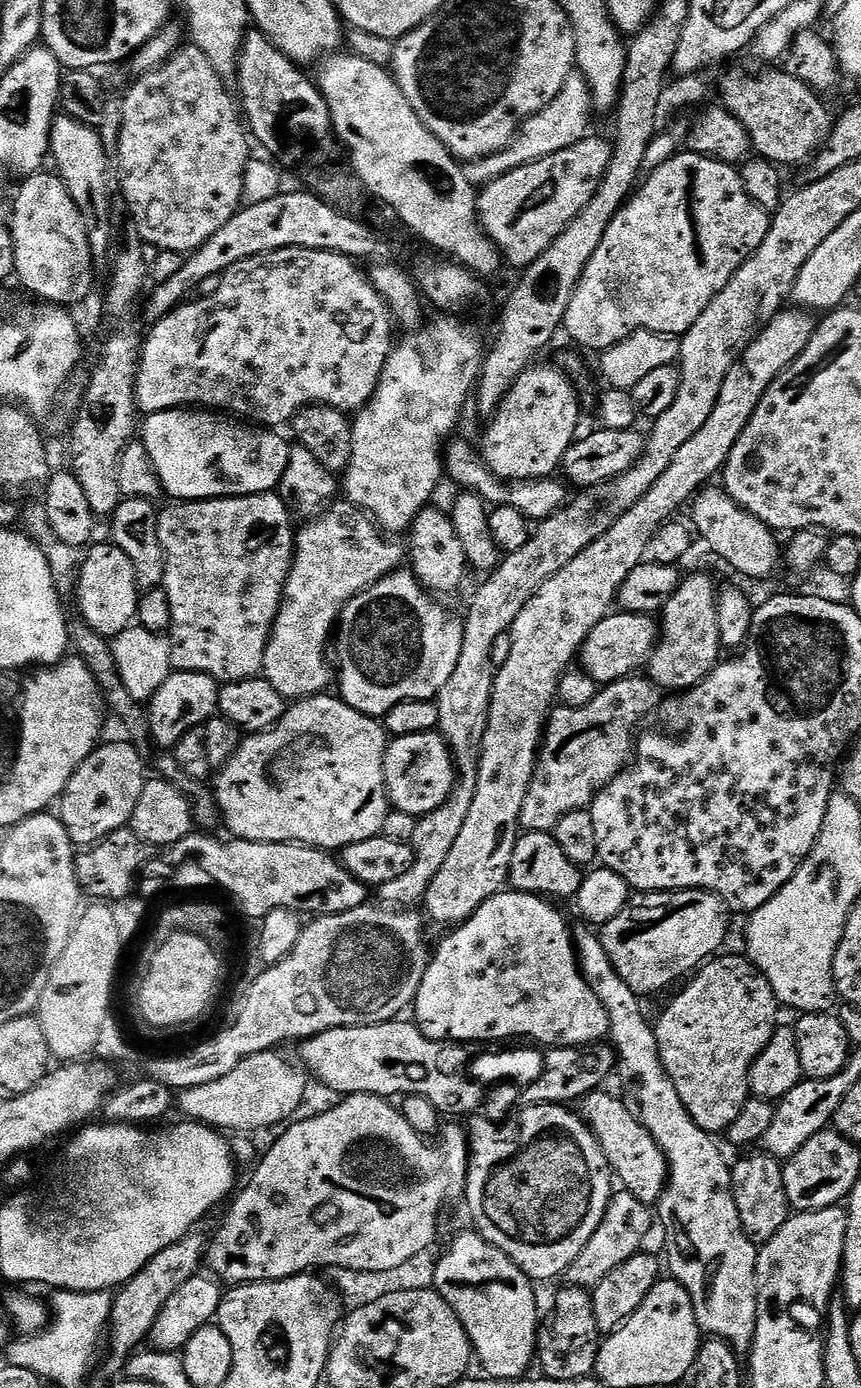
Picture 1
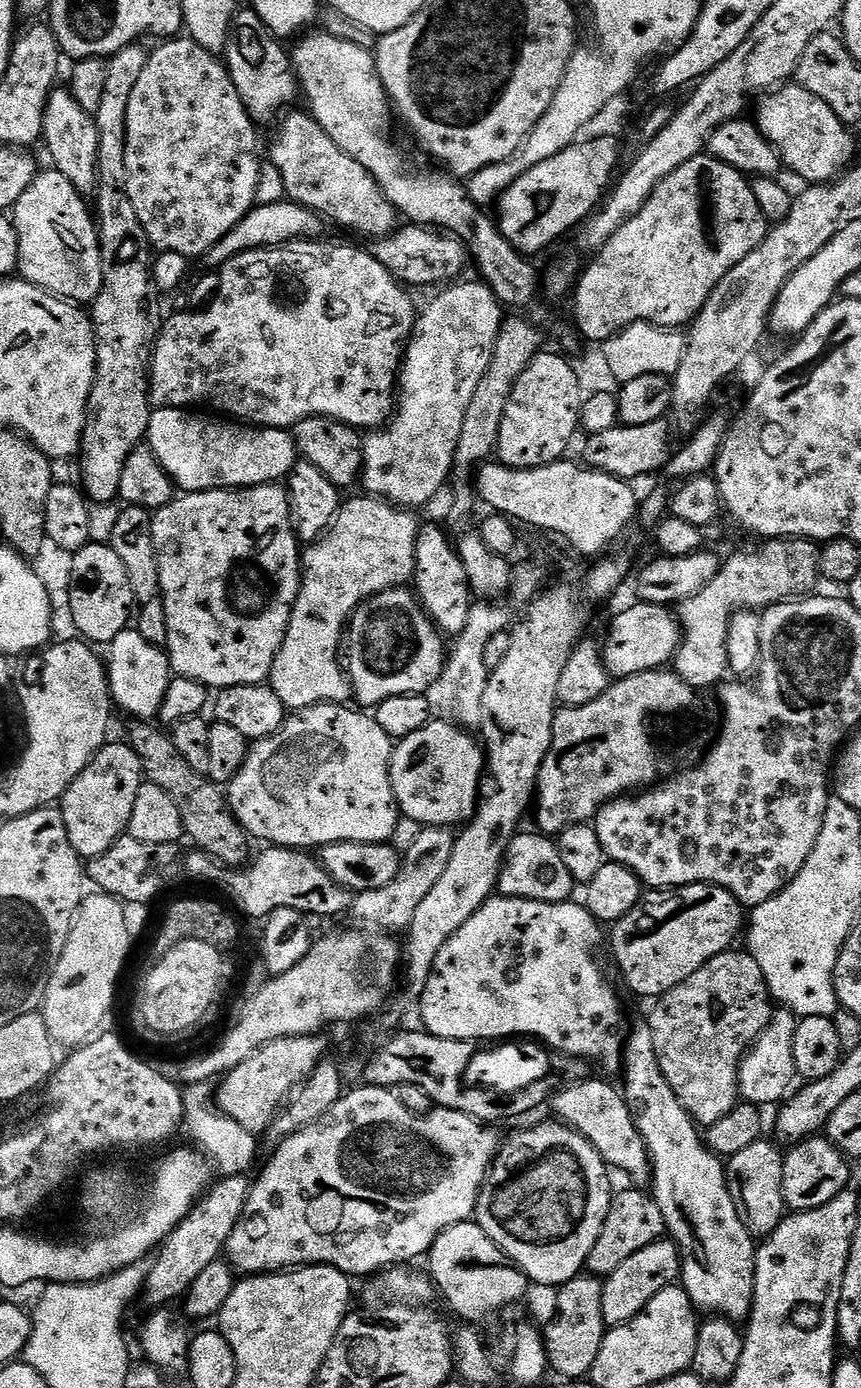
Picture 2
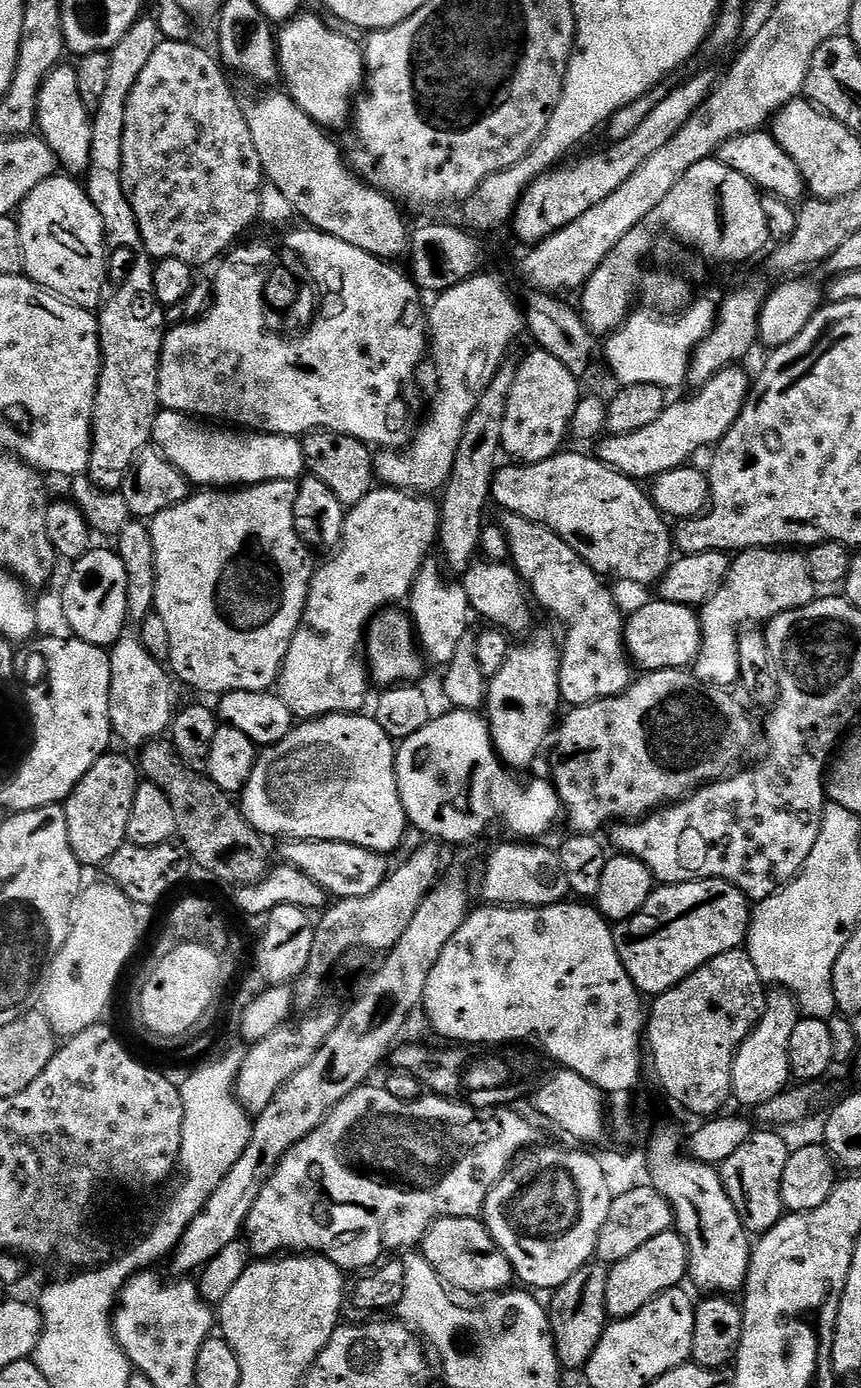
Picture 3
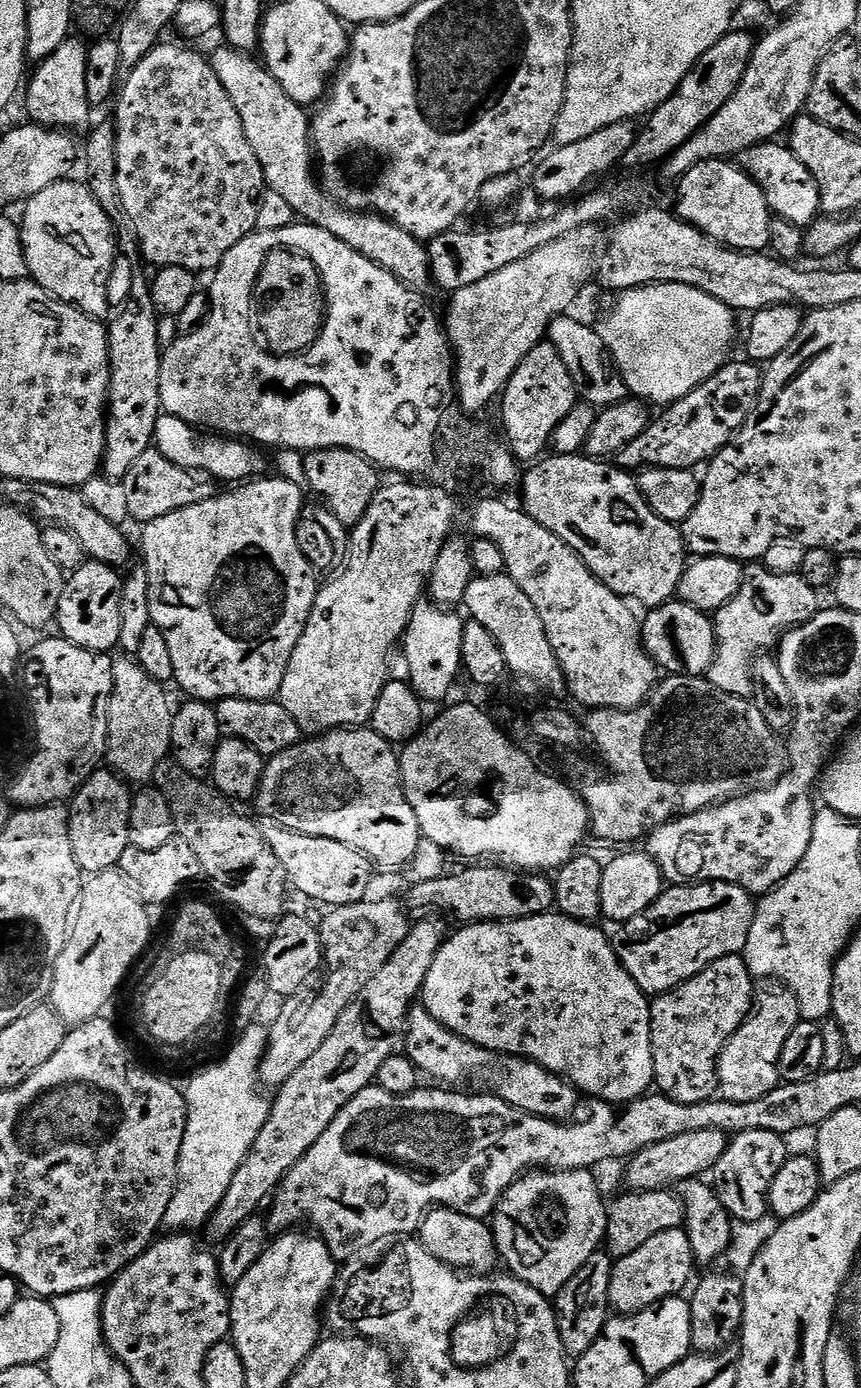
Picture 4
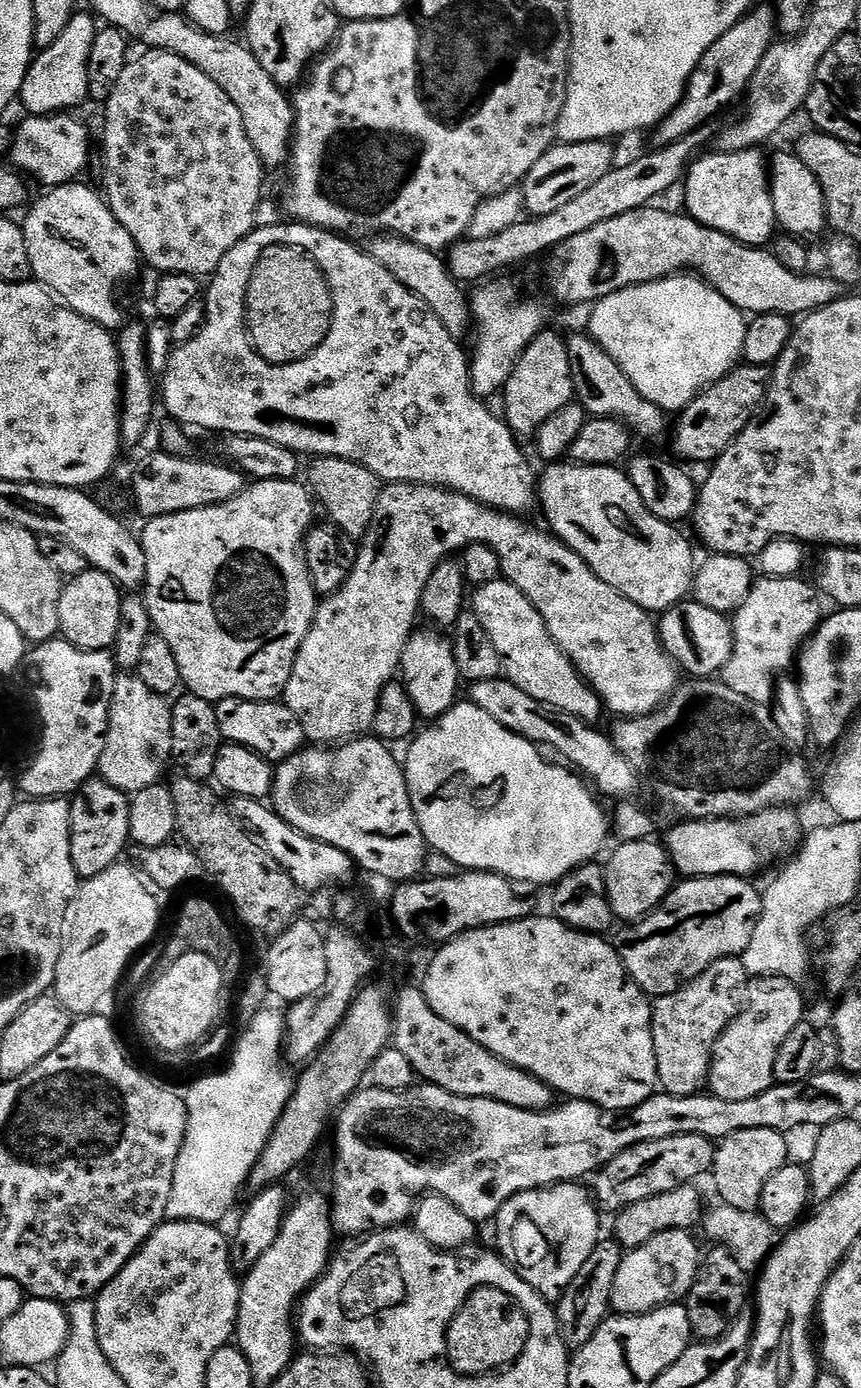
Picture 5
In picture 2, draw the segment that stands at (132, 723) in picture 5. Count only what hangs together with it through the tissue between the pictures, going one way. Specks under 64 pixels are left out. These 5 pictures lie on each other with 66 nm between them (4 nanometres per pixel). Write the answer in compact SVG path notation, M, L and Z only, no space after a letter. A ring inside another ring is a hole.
M129 626L107 645L106 667L108 669L108 689L112 692L112 702L136 722L152 722L160 715L160 707L166 698L166 690L173 682L174 673L168 654L164 648L154 646Z

